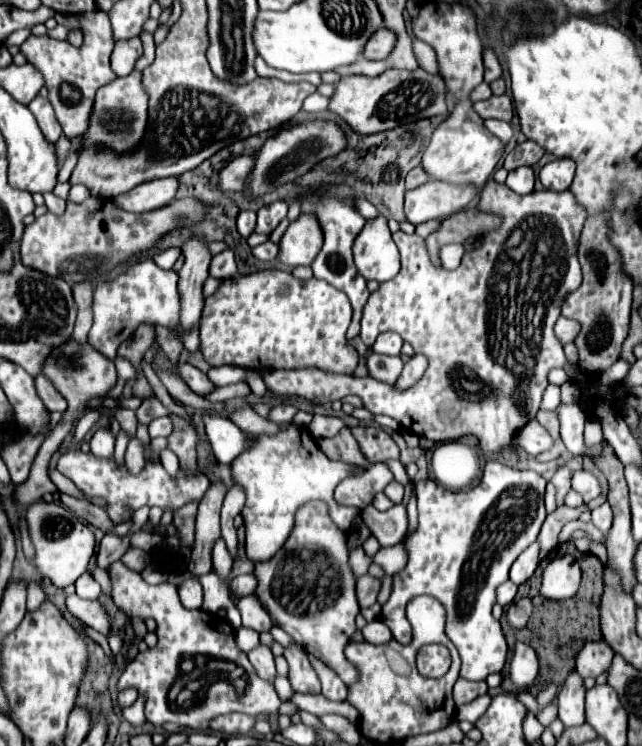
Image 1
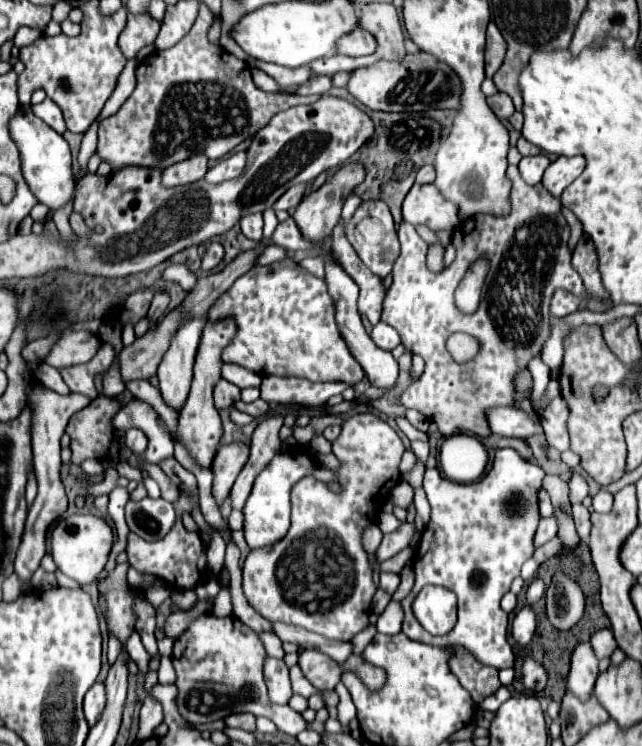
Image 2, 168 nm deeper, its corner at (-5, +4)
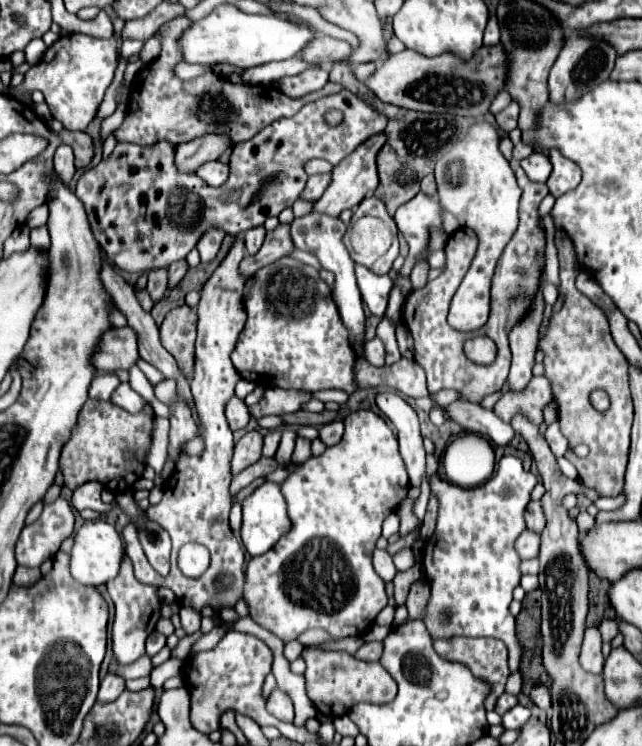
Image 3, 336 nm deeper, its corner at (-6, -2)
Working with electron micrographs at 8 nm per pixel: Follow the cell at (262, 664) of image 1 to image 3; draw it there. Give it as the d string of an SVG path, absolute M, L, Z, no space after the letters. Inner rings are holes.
M273 689L271 697L267 699L267 711L277 717L279 721L293 721L293 703L291 699L281 691L281 689Z

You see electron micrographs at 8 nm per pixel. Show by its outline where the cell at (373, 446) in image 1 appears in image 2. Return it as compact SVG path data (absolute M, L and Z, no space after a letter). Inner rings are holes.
M358 413L342 425L340 437L332 443L332 453L342 461L342 467L338 469L342 493L332 493L326 483L312 477L298 481L298 485L292 489L292 525L286 537L268 549L250 551L250 555L246 557L242 569L242 589L248 603L264 619L300 625L332 641L350 641L356 633L370 625L370 601L376 585L372 579L372 569L368 565L368 555L360 543L360 535L364 527L376 519L382 503L388 499L392 485L400 481L398 463L404 451L406 449L398 433L386 421L372 413Z

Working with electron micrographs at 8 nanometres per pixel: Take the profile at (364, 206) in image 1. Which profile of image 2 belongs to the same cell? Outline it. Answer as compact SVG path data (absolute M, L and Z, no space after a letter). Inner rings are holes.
M348 195L348 199L344 201L344 209L342 209L342 217L344 217L344 221L350 221L352 219L352 215L354 215L354 211L360 207L360 203L362 203L362 199L358 197L358 195Z

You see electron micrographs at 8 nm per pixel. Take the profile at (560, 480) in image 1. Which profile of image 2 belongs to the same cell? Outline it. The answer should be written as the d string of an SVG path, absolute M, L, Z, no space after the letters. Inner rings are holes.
M546 475L544 477L544 485L542 485L550 497L552 497L552 505L556 509L562 509L562 511L568 511L572 515L572 503L570 503L570 489L568 489L568 483L560 481L558 475Z

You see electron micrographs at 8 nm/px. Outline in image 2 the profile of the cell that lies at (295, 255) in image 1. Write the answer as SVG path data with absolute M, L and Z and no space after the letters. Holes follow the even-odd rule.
M344 165L328 183L324 183L320 189L306 195L306 199L298 205L296 213L292 215L302 237L308 241L322 241L328 239L336 221L340 219L340 211L344 205L344 197L352 193L352 189L364 179L364 167L362 165Z

